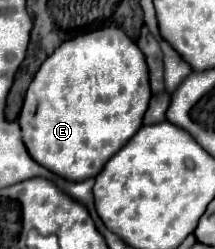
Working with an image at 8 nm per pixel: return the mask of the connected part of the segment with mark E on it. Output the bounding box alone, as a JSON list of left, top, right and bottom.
[18,26,150,182]

